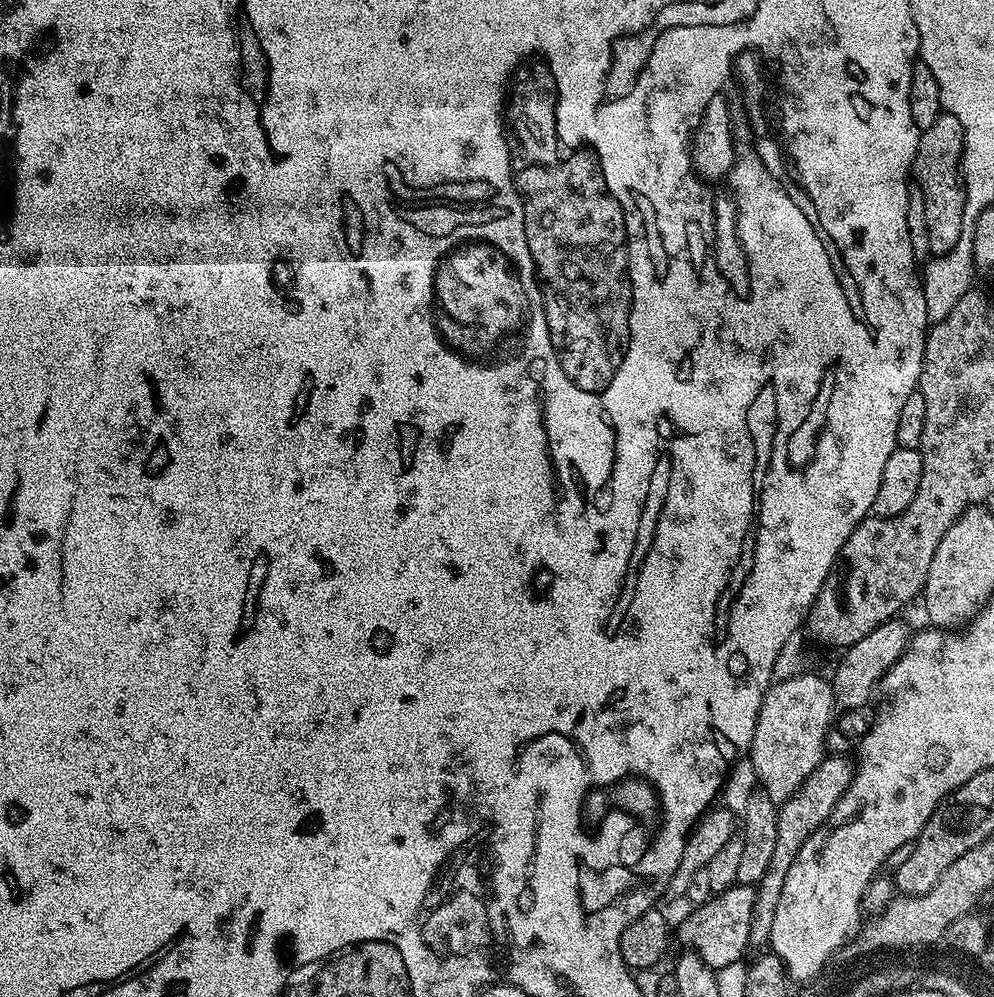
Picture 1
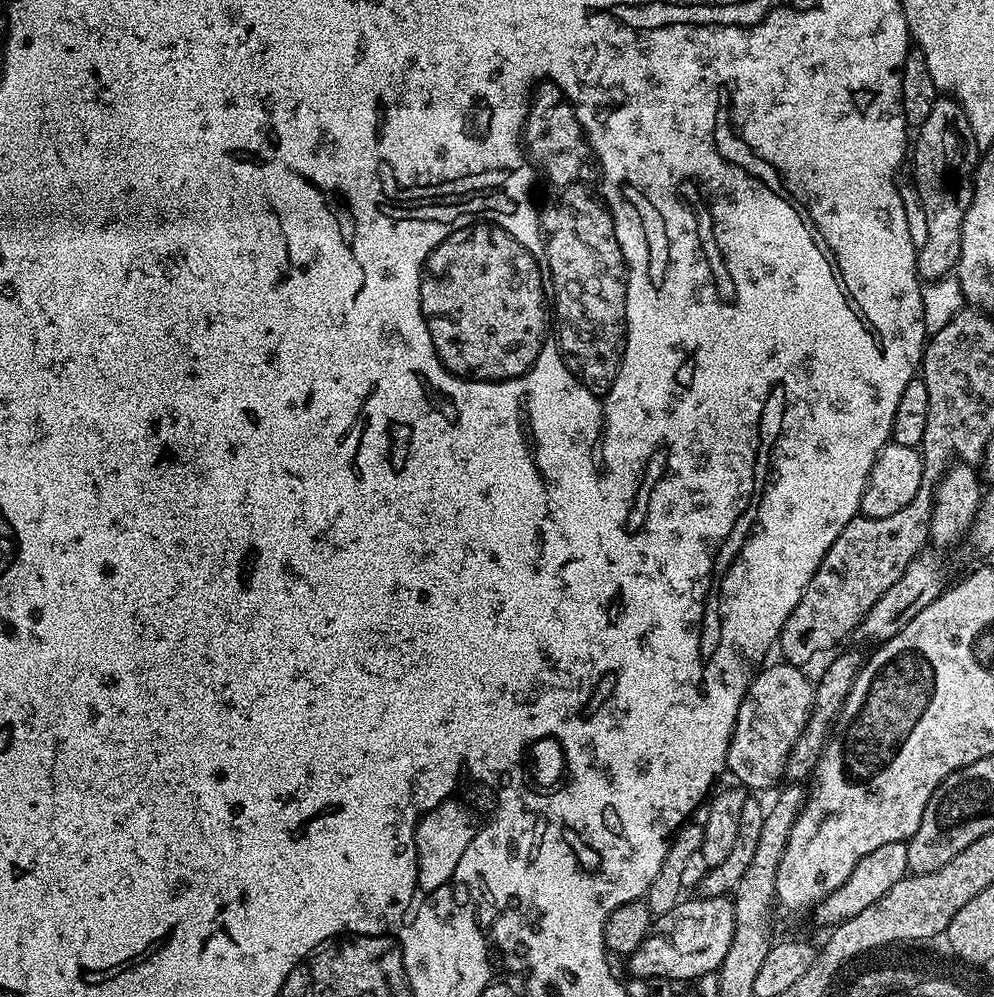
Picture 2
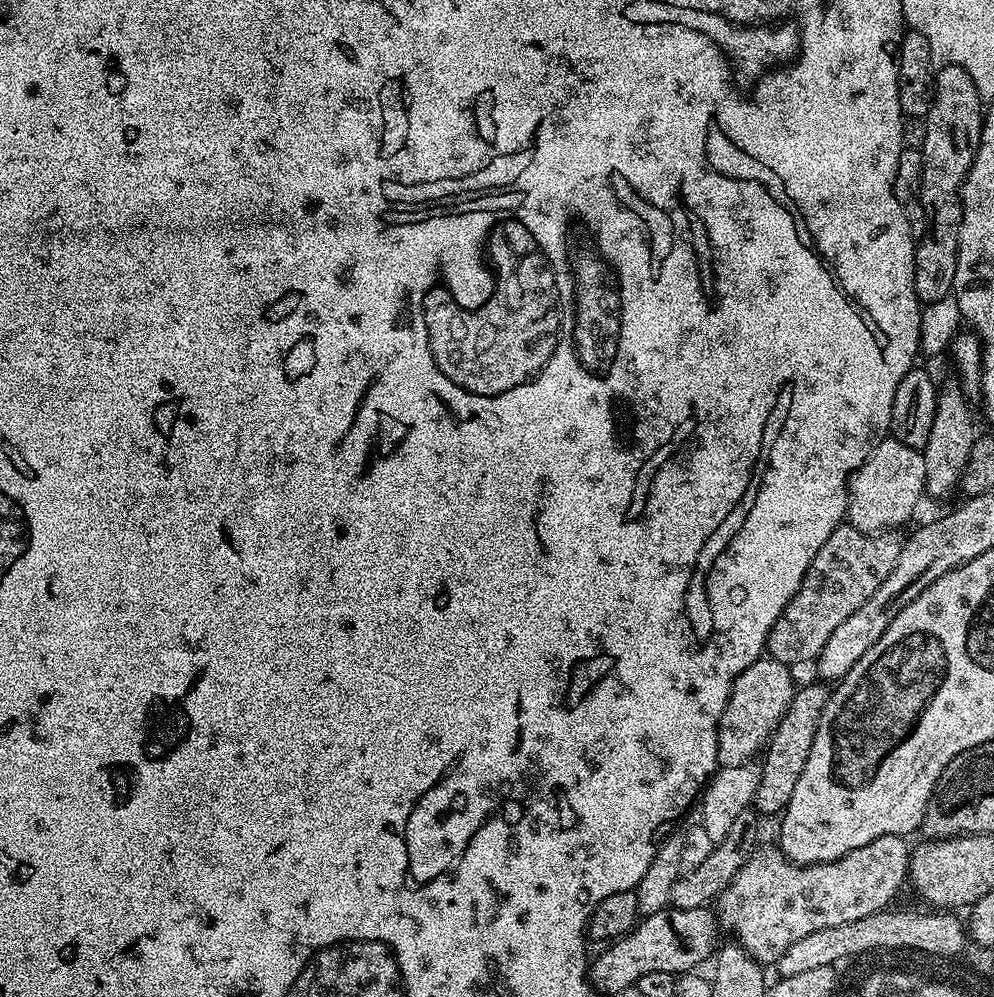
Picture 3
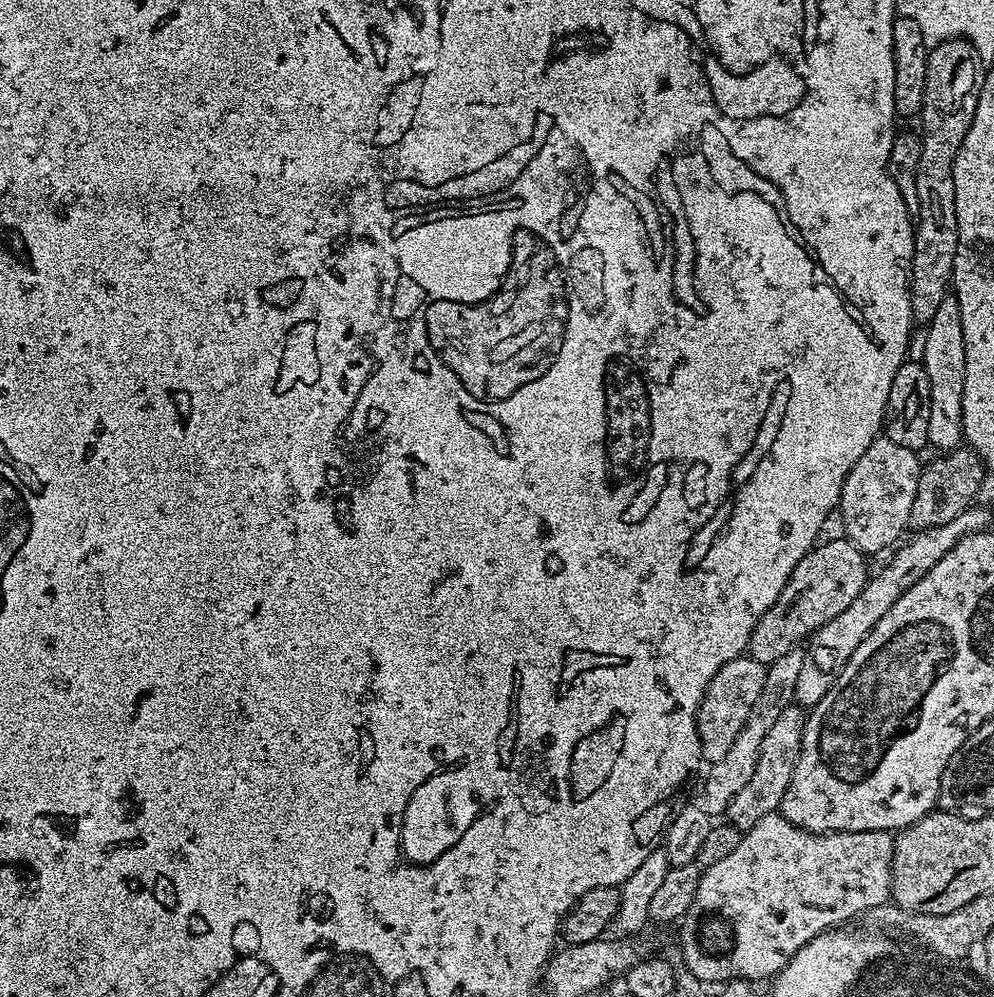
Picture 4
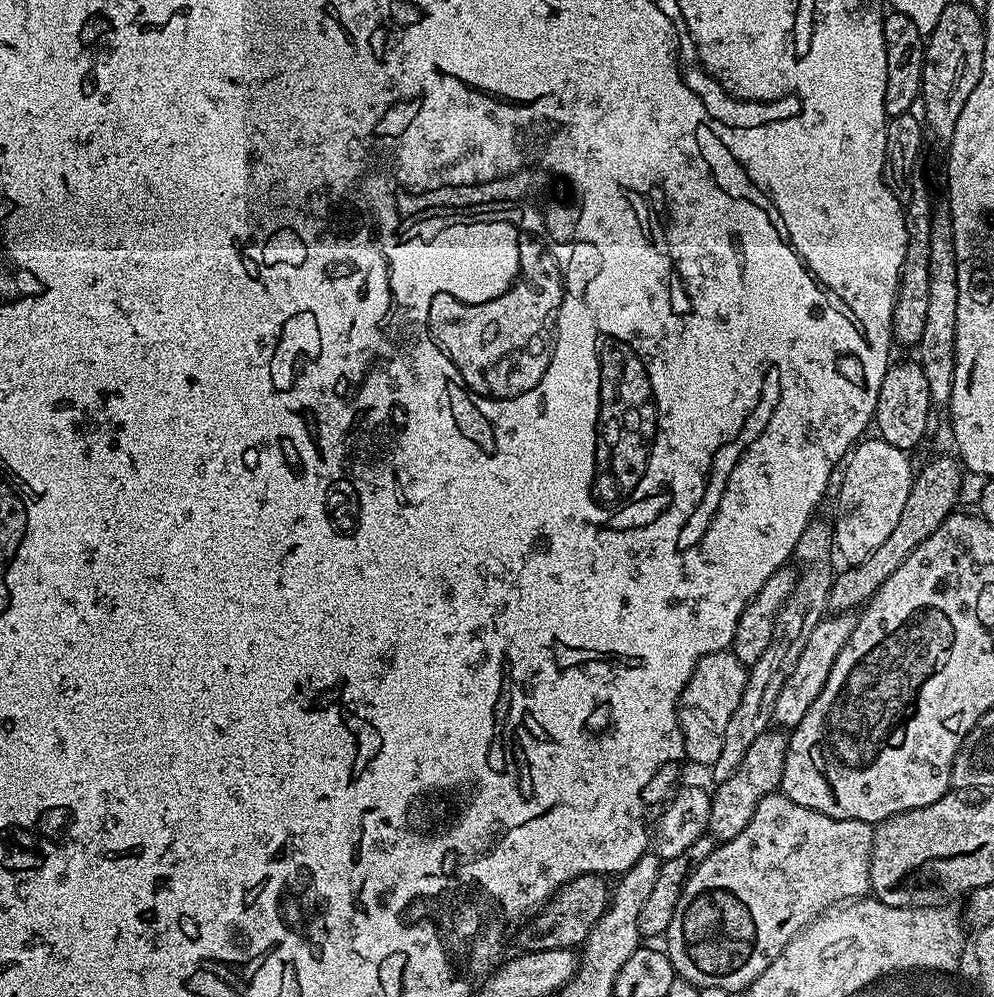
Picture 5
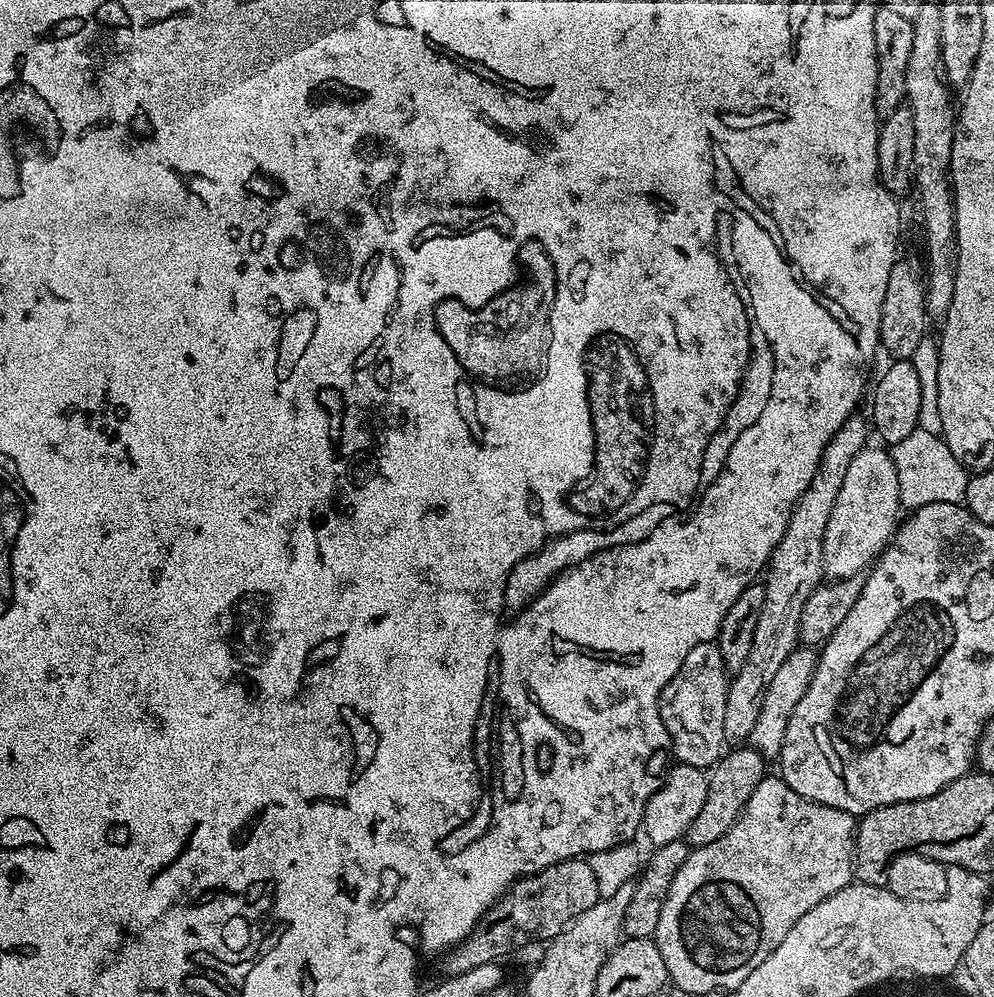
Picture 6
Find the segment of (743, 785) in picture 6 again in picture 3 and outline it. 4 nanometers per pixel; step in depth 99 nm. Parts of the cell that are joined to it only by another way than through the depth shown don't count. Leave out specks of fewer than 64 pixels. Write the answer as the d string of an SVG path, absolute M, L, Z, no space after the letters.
M827 683L804 684L795 689L792 701L778 722L778 726L768 739L762 752L760 764L760 781L754 801L754 808L761 817L783 813L784 807L790 802L790 794L794 794L794 785L806 766L806 758L810 758L810 746L814 746L814 734L818 730L818 722L822 710L826 710L826 702L830 695Z

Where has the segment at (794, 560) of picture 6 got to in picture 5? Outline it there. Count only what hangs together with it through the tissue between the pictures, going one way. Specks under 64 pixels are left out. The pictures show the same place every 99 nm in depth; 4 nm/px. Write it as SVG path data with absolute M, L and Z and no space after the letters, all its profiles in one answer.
M814 518L802 530L802 538L798 538L798 546L794 553L795 559L801 560L804 564L812 564L805 572L799 573L794 590L790 598L780 613L776 616L776 625L770 646L766 646L766 651L762 653L762 658L754 662L748 668L748 681L746 690L742 694L742 702L738 710L730 717L730 723L726 726L726 739L722 742L722 754L718 754L718 762L710 765L713 781L719 782L730 778L730 774L736 772L736 767L746 758L746 750L750 747L750 742L758 738L758 734L768 731L773 723L772 707L774 702L778 702L778 690L790 678L798 658L802 655L802 650L806 647L806 642L810 634L814 634L814 626L823 620L829 611L828 595L832 585L833 569L828 569L828 555L834 552L834 532L828 524L821 518Z

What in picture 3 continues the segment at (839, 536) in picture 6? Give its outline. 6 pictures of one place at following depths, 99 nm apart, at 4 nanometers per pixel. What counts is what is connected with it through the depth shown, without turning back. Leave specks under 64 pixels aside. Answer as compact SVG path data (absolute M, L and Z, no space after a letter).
M891 438L879 440L862 462L862 466L858 466L856 471L849 475L847 523L853 524L858 530L870 533L890 532L899 529L899 524L906 523L915 514L916 503L919 502L920 496L925 495L925 482L926 462L921 449L911 448Z

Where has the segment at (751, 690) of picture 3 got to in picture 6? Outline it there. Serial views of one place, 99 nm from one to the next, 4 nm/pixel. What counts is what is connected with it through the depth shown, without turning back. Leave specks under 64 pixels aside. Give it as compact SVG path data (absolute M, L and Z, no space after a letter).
M719 643L699 644L686 654L686 662L660 695L660 717L670 734L672 756L686 766L711 769L726 748L722 721L726 719L726 694L730 673L722 662Z

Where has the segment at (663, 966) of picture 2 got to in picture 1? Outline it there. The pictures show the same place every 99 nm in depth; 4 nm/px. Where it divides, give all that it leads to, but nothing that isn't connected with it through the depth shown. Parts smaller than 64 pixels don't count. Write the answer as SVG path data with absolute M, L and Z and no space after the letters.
M735 883L724 892L713 894L705 904L697 904L693 911L680 924L680 940L685 949L696 952L706 962L706 966L718 969L722 966L741 963L745 959L744 950L749 949L748 938L750 936L750 918L754 918L754 902L756 901L756 889L751 884Z

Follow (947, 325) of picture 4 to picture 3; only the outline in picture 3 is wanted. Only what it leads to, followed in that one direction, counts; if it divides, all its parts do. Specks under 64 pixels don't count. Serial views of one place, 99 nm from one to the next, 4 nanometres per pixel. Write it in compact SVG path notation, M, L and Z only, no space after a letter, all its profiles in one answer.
M951 378L939 385L934 410L934 426L930 426L930 438L922 449L926 462L926 482L924 491L930 497L940 500L952 491L957 491L970 458L970 450L974 450L974 442L978 439L976 420L968 410L965 389L959 379Z

